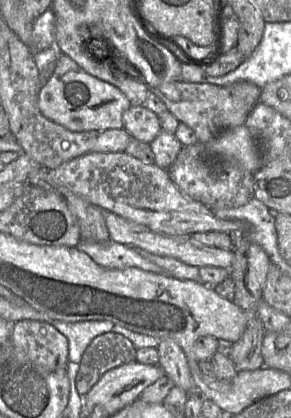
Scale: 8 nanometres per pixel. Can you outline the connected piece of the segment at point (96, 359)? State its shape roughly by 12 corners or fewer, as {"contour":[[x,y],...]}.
{"contour":[[111,331],[94,338],[79,364],[87,395],[107,371],[137,361],[133,343]]}

